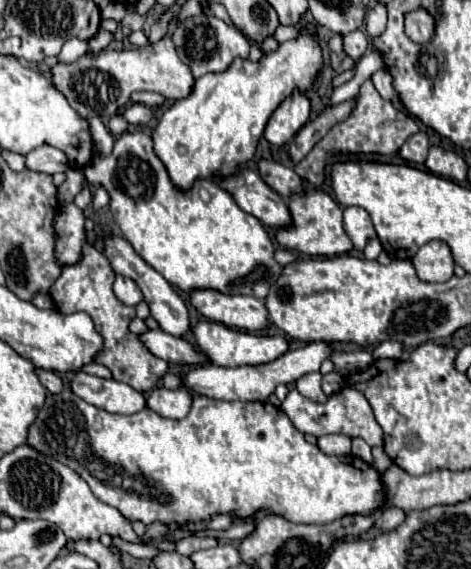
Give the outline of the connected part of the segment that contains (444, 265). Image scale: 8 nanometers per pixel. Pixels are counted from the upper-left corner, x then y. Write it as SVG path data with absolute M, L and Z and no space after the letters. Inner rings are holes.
M440 240L424 244L416 252L412 262L422 282L446 282L454 274L454 260L450 248Z

